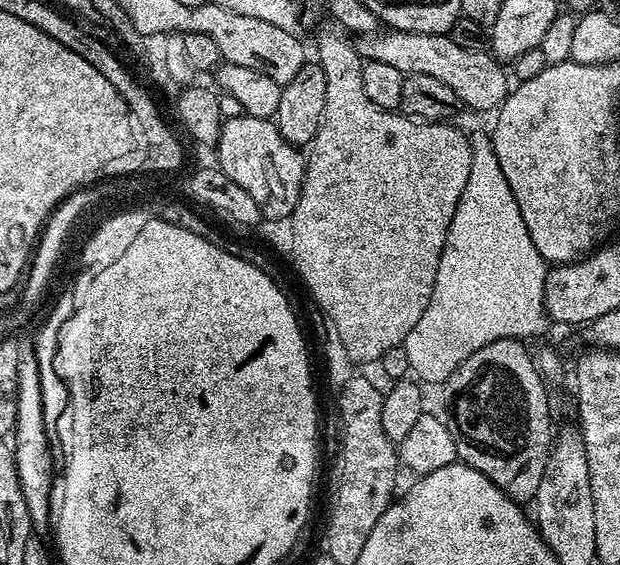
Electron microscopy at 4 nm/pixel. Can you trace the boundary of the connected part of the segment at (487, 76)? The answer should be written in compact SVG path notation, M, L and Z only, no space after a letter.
M379 28L372 34L361 34L353 42L360 58L368 62L380 62L397 68L405 76L409 74L431 75L452 88L460 103L475 110L494 111L502 105L511 90L506 70L485 50L463 48L447 34L429 34Z

